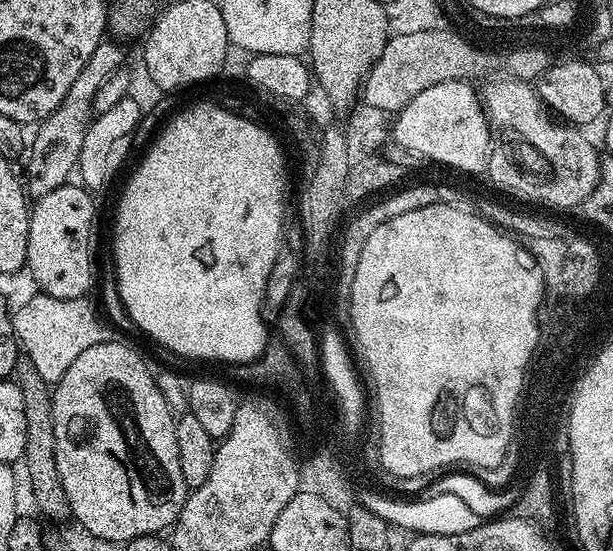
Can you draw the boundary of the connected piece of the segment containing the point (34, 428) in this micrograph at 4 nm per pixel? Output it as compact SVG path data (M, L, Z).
M29 360L19 361L16 367L16 381L20 392L24 392L24 420L26 421L24 463L26 462L26 478L30 481L31 488L34 489L34 502L38 505L39 510L37 513L43 519L55 518L56 521L62 522L65 518L69 519L71 517L71 512L68 496L64 492L64 484L60 484L60 471L56 469L56 428L54 427L54 395L52 386L51 383L42 379L40 372L36 372L36 368Z

